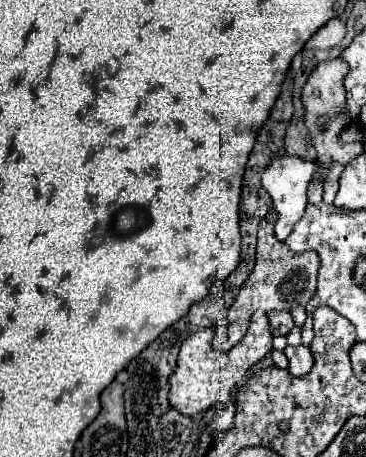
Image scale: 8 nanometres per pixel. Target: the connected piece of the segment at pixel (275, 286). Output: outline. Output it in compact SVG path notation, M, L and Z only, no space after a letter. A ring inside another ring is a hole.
M267 213L259 225L259 241L257 241L257 263L249 279L241 285L233 305L229 307L227 313L227 335L221 343L215 341L215 349L219 351L229 351L235 347L249 325L251 315L261 309L261 311L283 311L283 309L293 309L297 305L307 305L309 299L315 295L317 287L317 273L319 273L319 255L315 251L303 251L303 253L291 253L287 245L275 237L275 213Z

